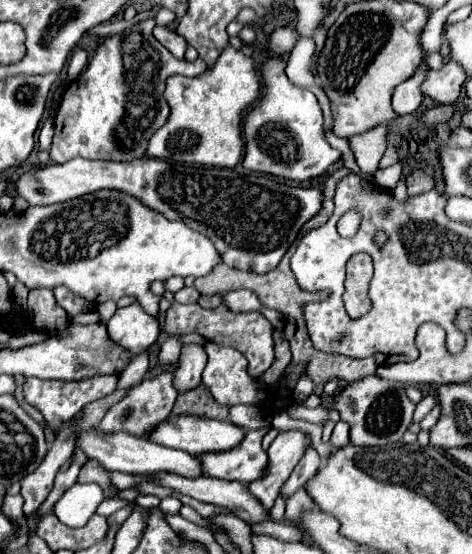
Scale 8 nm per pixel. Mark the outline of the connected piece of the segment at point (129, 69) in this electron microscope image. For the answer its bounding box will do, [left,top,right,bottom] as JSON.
[51,20,207,164]

